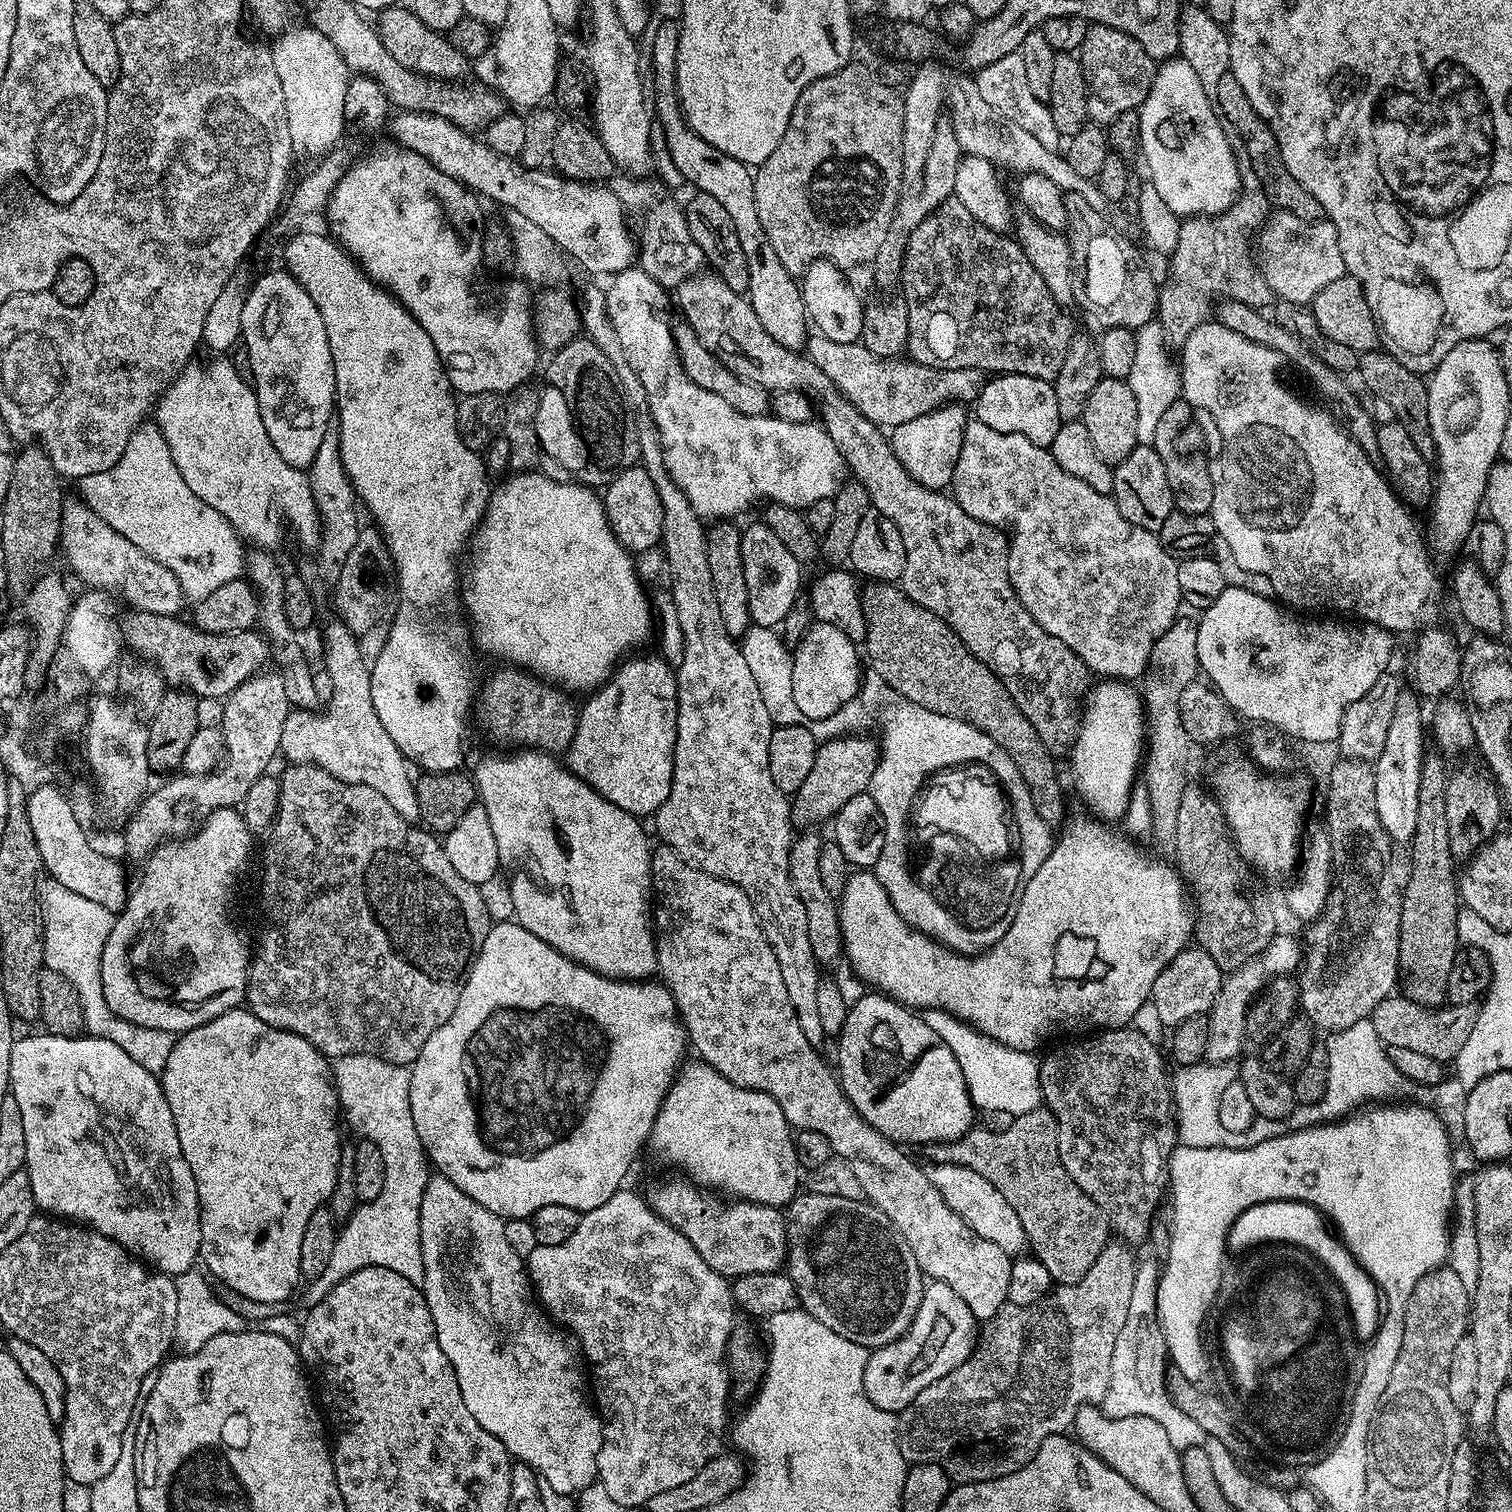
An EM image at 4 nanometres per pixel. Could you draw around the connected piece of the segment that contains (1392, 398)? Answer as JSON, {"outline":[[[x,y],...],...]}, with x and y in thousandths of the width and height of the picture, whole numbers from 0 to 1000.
{"outline":[[[917,231],[909,233],[901,233],[898,235],[898,247],[899,251],[905,257],[907,262],[915,263],[922,271],[922,276],[924,280],[927,280],[935,292],[935,296],[940,300],[940,303],[949,305],[950,296],[946,284],[946,276],[944,276],[944,255],[937,247],[930,245],[927,239],[925,239]]]}

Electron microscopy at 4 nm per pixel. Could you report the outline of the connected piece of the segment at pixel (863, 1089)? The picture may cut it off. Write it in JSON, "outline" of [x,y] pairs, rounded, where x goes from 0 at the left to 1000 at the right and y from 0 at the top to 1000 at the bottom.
{"outline":[[[581,655],[575,657],[575,659],[569,659],[566,662],[563,662],[560,676],[552,688],[552,706],[554,707],[556,720],[561,728],[578,747],[596,758],[626,757],[628,754],[638,751],[640,747],[644,745],[644,733],[639,713],[636,713],[636,705],[634,705],[634,700],[631,700],[631,694],[628,694],[628,692],[626,692],[618,681],[615,681],[610,671]]]}

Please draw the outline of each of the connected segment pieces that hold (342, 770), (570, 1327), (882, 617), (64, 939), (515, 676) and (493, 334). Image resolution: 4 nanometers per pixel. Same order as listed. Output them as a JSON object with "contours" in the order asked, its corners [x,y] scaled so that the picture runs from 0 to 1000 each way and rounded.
{"contours":[[[[220,411],[214,418],[214,434],[217,436],[217,450],[220,452],[220,461],[217,463],[217,469],[215,471],[209,470],[193,470],[188,478],[188,483],[187,484],[185,499],[190,505],[207,505],[216,512],[221,512],[226,517],[245,520],[245,522],[250,522],[266,541],[271,544],[278,542],[276,528],[275,527],[275,516],[270,511],[271,503],[261,493],[261,488],[255,485],[255,480],[250,475],[247,470],[247,464],[245,462],[245,454],[246,453],[246,446],[244,440],[241,439],[241,434],[238,432],[239,424],[234,421],[229,414],[224,411]]],[[[409,788],[403,792],[401,792],[398,798],[386,802],[382,808],[382,813],[380,813],[380,816],[377,816],[374,821],[372,821],[370,824],[355,823],[348,832],[348,841],[351,851],[353,853],[354,859],[358,863],[359,867],[381,884],[386,899],[390,903],[390,921],[397,935],[397,941],[399,943],[399,950],[396,962],[396,979],[399,981],[401,988],[406,991],[406,993],[417,999],[421,999],[421,997],[426,996],[434,988],[456,979],[459,975],[477,962],[479,957],[478,950],[480,950],[483,944],[483,939],[481,942],[483,905],[480,897],[481,886],[485,878],[484,849],[482,845],[475,843],[470,837],[467,837],[464,829],[459,827],[458,822],[448,812],[441,810],[435,802],[432,801],[424,789],[423,791],[421,788]]],[[[589,385],[575,386],[571,388],[569,397],[571,410],[573,411],[571,434],[573,437],[574,435],[577,444],[593,458],[591,459],[593,461],[610,467],[616,472],[639,477],[640,479],[657,488],[657,491],[665,496],[665,499],[673,508],[689,542],[692,543],[695,548],[702,547],[705,541],[705,539],[704,540],[705,534],[704,526],[701,524],[700,511],[696,504],[698,502],[684,483],[684,480],[681,479],[681,476],[673,469],[673,465],[669,462],[665,452],[648,436],[642,432],[641,429],[634,419],[628,416],[627,412],[620,409],[616,404],[612,403],[612,401],[607,401],[593,387]]],[[[34,581],[30,581],[26,588],[26,604],[29,608],[29,639],[46,647],[49,655],[52,655],[52,663],[54,663],[54,671],[56,671],[56,679],[58,685],[70,687],[75,689],[75,692],[81,692],[91,705],[97,705],[97,708],[105,710],[107,706],[107,693],[106,696],[106,688],[107,683],[101,680],[91,680],[89,677],[78,673],[70,664],[70,660],[67,656],[67,647],[66,646],[66,632],[70,626],[70,622],[73,620],[73,615],[75,604],[65,599],[65,597],[60,597],[60,594],[54,594],[54,591],[49,591],[44,586],[41,586]]],[[[331,440],[331,442],[318,452],[313,464],[313,476],[320,481],[320,484],[328,492],[341,492],[344,496],[356,496],[363,499],[375,498],[381,482],[382,466],[378,466],[379,461],[372,455],[363,452],[341,440]]],[[[264,97],[259,97],[251,98],[249,101],[245,101],[243,106],[239,106],[239,108],[233,108],[227,118],[224,120],[222,125],[220,127],[220,130],[217,132],[216,142],[217,142],[218,151],[216,151],[216,153],[222,157],[226,164],[228,164],[235,171],[236,175],[241,178],[241,181],[247,187],[251,188],[254,192],[259,194],[264,198],[265,202],[276,213],[276,216],[279,216],[279,218],[282,218],[282,221],[284,221],[284,226],[287,226],[291,235],[291,239],[294,240],[294,243],[296,245],[296,251],[302,260],[310,262],[311,261],[321,261],[323,258],[327,258],[331,261],[335,261],[341,257],[349,255],[351,252],[349,251],[351,250],[352,245],[354,243],[354,233],[356,233],[353,216],[353,196],[349,194],[351,192],[350,188],[344,184],[341,184],[341,185],[327,184],[325,196],[320,196],[320,208],[315,206],[311,201],[306,201],[306,198],[303,197],[303,194],[300,192],[299,183],[307,183],[307,180],[321,179],[319,171],[319,157],[317,157],[321,147],[321,143],[317,141],[317,138],[315,136],[316,130],[314,127],[308,124],[300,118],[292,115],[292,112],[288,111],[284,106],[279,104],[276,101],[272,101],[270,98]]]]}

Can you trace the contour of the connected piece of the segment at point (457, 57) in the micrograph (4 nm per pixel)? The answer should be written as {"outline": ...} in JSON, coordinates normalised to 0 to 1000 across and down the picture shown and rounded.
{"outline":[[[255,5],[251,9],[251,15],[249,15],[251,27],[260,36],[261,40],[272,48],[276,48],[278,50],[282,50],[286,53],[302,54],[307,52],[306,50],[309,49],[311,40],[304,35],[294,23],[282,17],[282,15],[279,15],[279,12],[276,12],[272,6],[267,5]]]}

